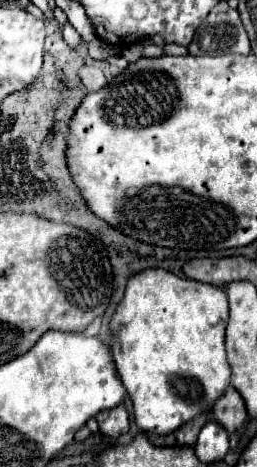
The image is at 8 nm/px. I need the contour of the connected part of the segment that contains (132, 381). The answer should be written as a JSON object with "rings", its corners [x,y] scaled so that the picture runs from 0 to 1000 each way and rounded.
{"rings":[[[556,576],[525,589],[502,593],[494,615],[486,615],[486,632],[471,640],[471,649],[455,653],[440,679],[432,679],[432,717],[447,717],[440,739],[432,739],[432,760],[455,786],[455,799],[471,803],[471,820],[502,846],[502,854],[518,859],[518,884],[525,884],[525,906],[541,910],[541,919],[556,923],[588,923],[603,931],[650,931],[665,923],[681,923],[696,910],[712,910],[720,901],[767,893],[774,884],[821,884],[821,867],[837,854],[852,854],[852,846],[875,837],[875,829],[891,829],[891,807],[899,807],[899,786],[883,777],[883,760],[875,760],[875,683],[891,679],[891,657],[883,657],[883,632],[860,615],[813,610],[813,606],[782,606],[782,602],[743,602],[720,593],[689,593],[642,576]]]}

